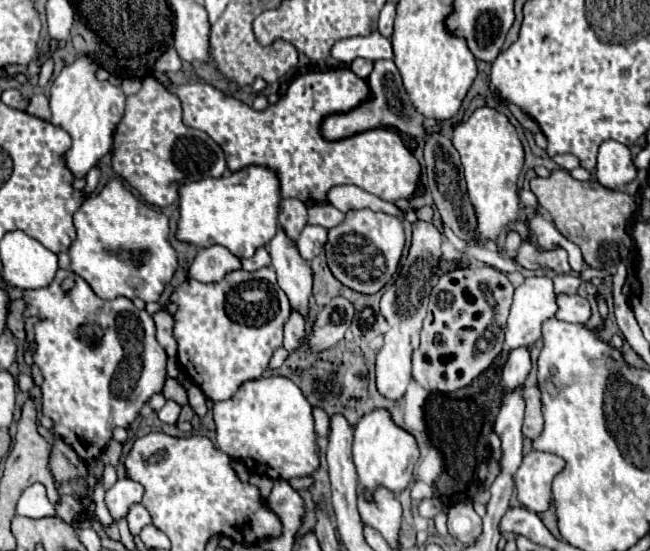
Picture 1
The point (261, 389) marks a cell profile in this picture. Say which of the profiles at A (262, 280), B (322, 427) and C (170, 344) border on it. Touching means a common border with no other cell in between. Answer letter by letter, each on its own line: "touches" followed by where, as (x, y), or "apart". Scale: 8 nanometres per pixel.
A: touches (238, 387)
B: touches (313, 422)
C: apart

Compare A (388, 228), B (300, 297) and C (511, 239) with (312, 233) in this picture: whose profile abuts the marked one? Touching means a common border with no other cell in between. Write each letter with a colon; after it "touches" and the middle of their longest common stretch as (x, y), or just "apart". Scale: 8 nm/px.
A: touches (326, 241)
B: touches (300, 255)
C: apart

